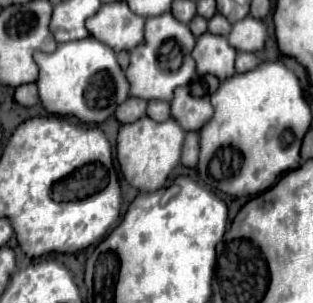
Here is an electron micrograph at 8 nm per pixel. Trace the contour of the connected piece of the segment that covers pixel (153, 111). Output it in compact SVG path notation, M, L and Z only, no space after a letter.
M151 100L149 106L147 106L147 116L153 118L153 120L167 120L171 118L171 112L169 112L169 102L161 102L161 100Z

